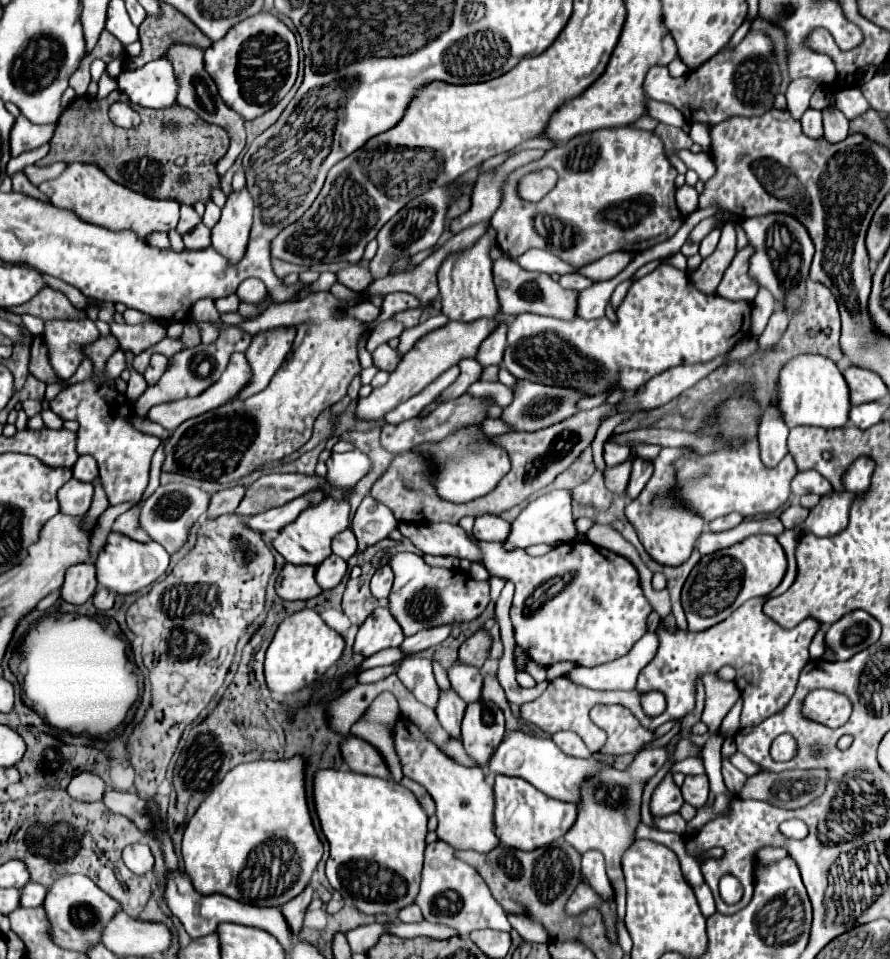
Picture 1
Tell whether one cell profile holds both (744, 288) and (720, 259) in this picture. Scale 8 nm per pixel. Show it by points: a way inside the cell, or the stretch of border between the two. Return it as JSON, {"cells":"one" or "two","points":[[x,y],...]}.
{"cells":"two","points":[[716,293],[724,272],[732,263],[737,251]]}

